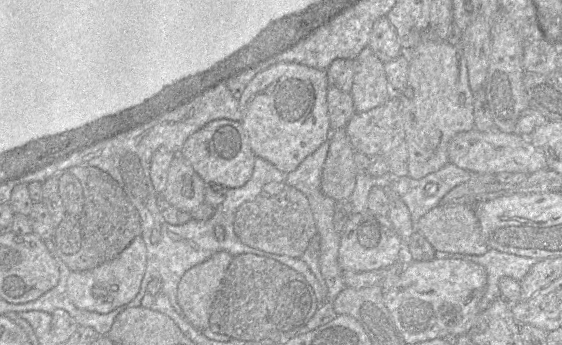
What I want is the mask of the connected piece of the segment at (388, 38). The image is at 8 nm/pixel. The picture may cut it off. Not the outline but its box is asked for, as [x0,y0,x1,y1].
[369,16,404,64]

